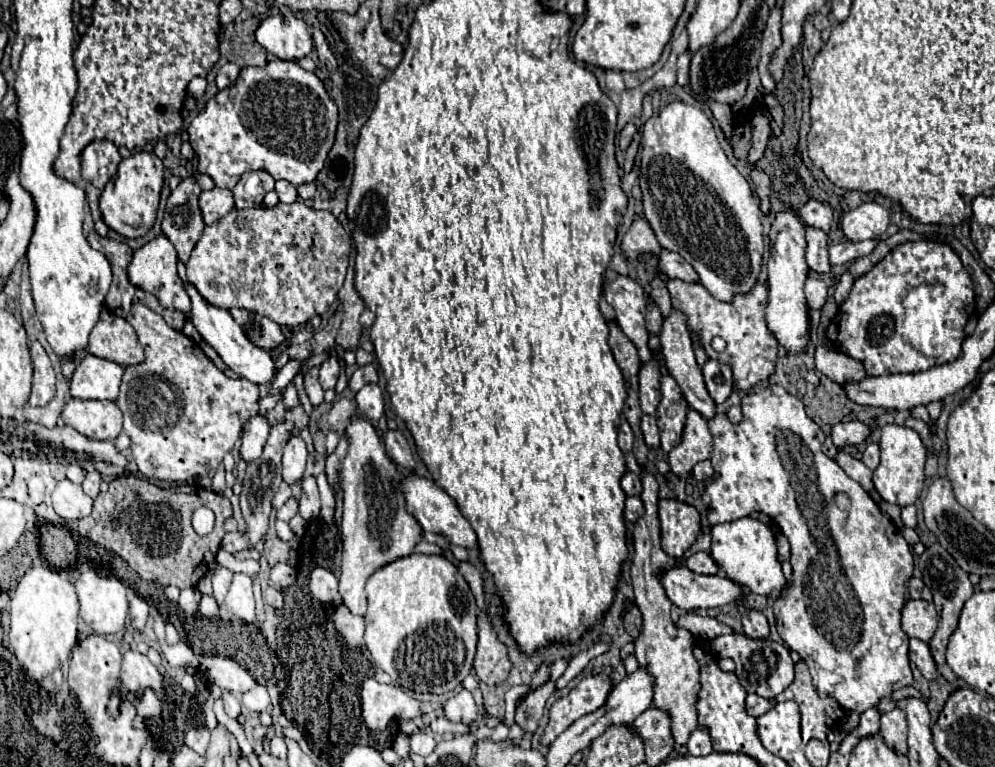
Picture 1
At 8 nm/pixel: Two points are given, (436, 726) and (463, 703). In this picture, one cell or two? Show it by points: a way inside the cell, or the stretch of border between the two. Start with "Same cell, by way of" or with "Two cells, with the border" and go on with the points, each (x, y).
Two cells, with the border (441, 714), (444, 716), (444, 718), (450, 720), (450, 722), (462, 723), (466, 726), (469, 726)

